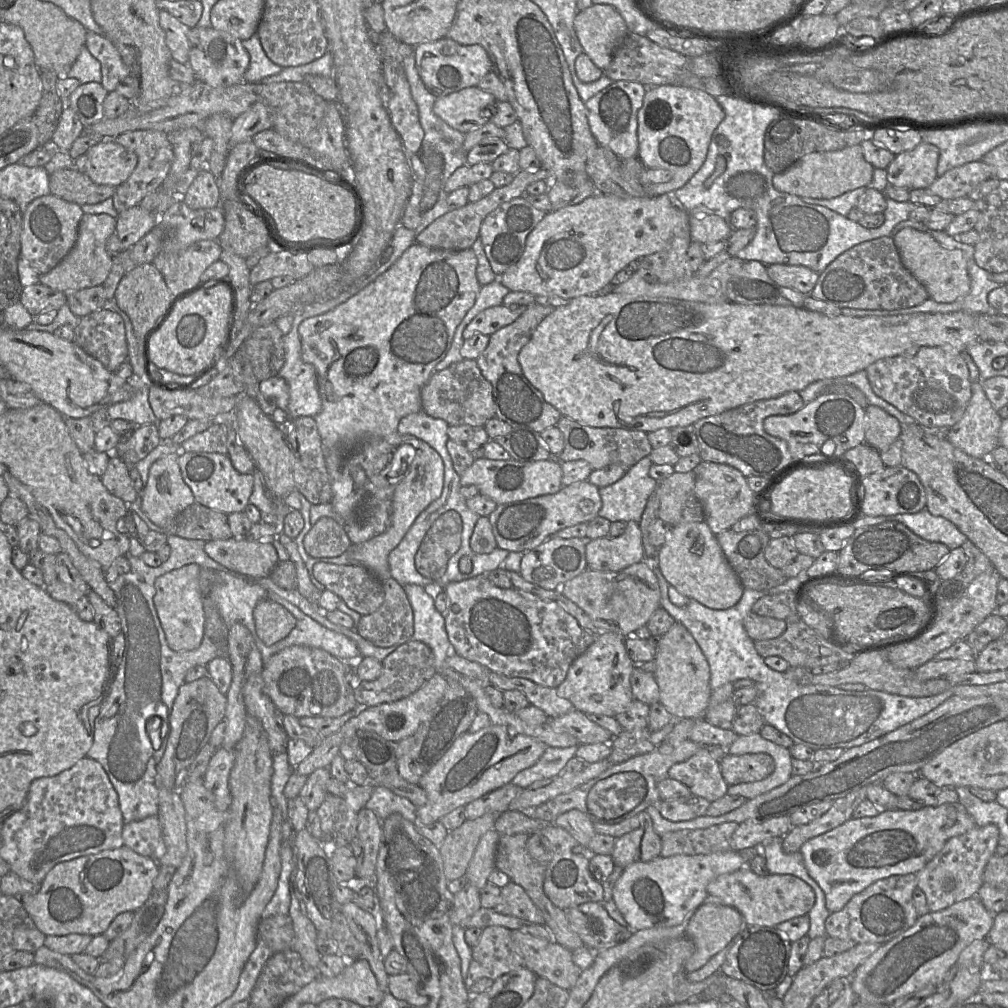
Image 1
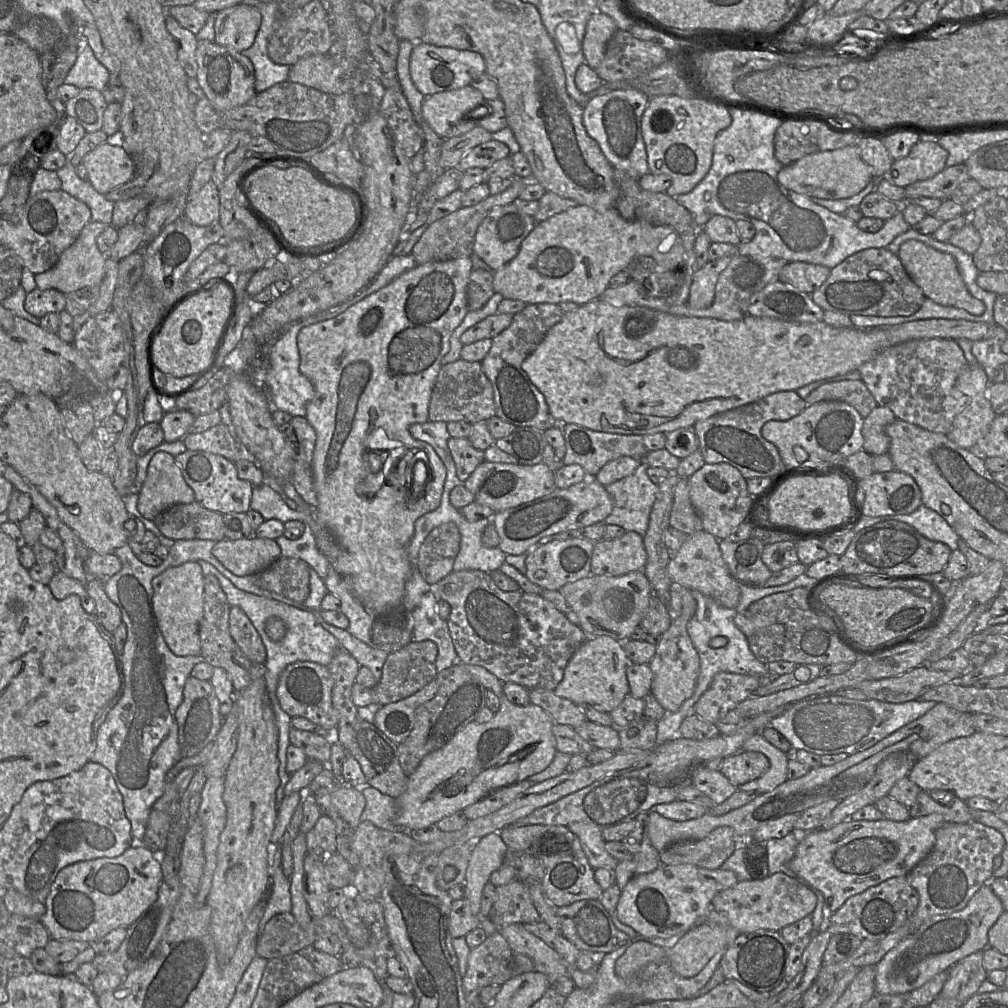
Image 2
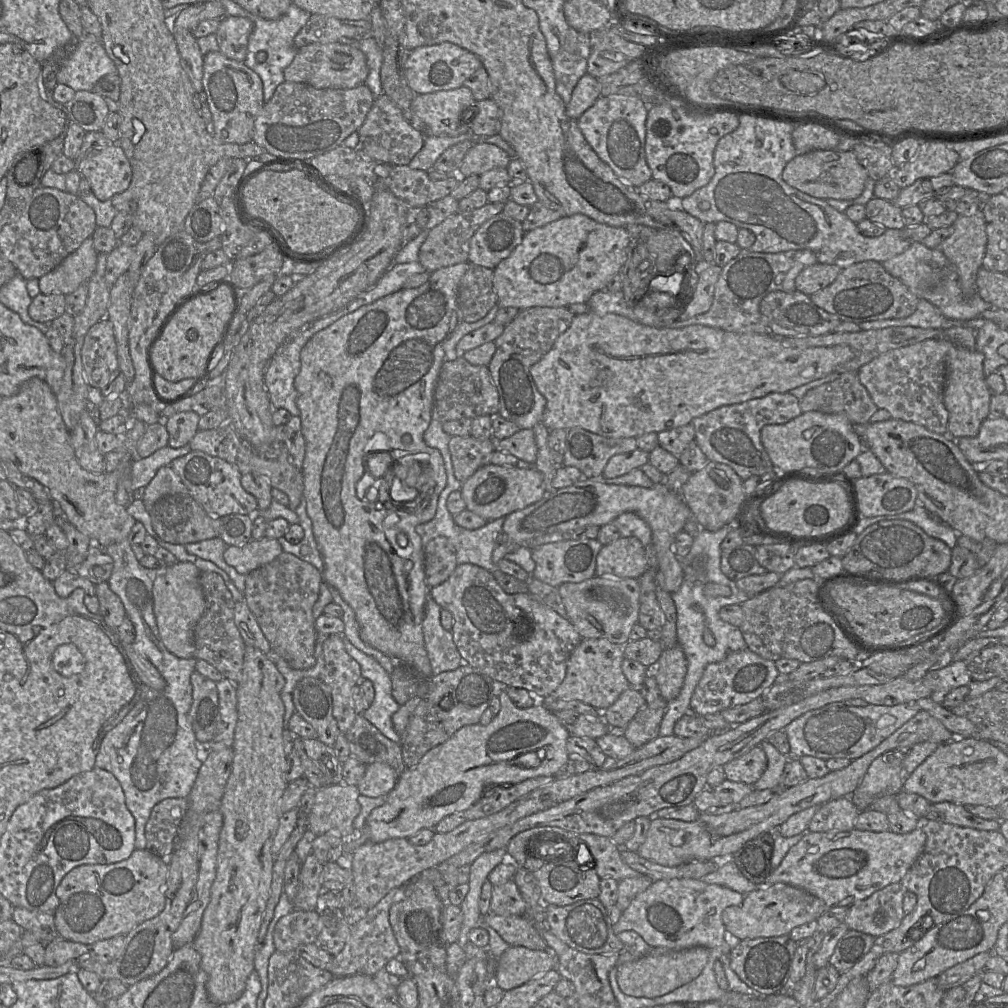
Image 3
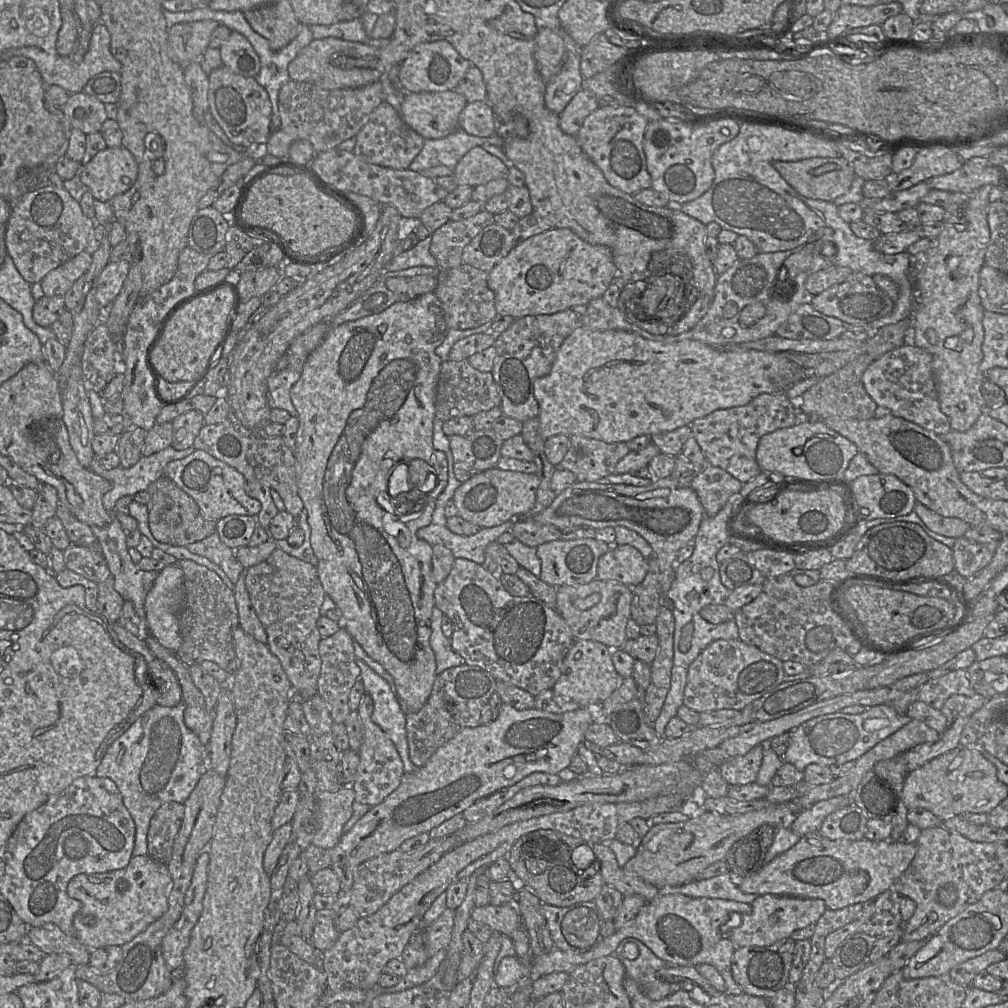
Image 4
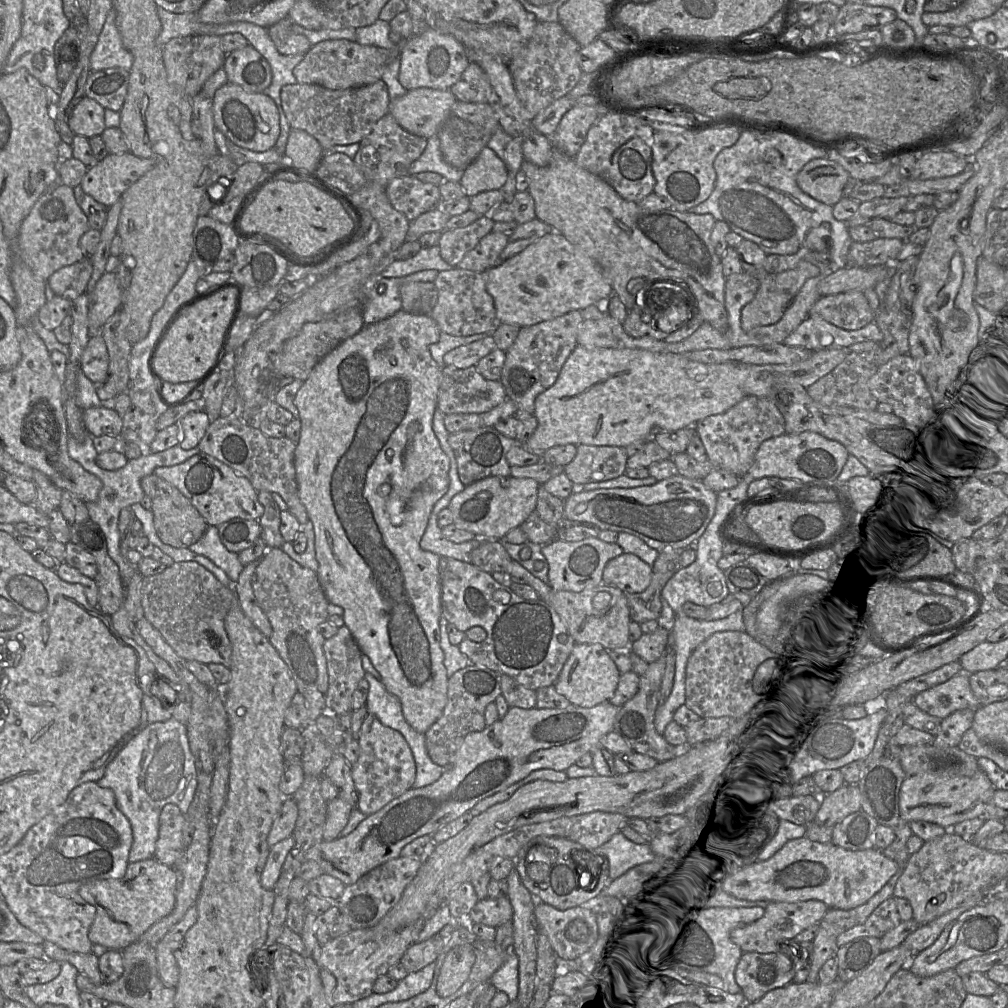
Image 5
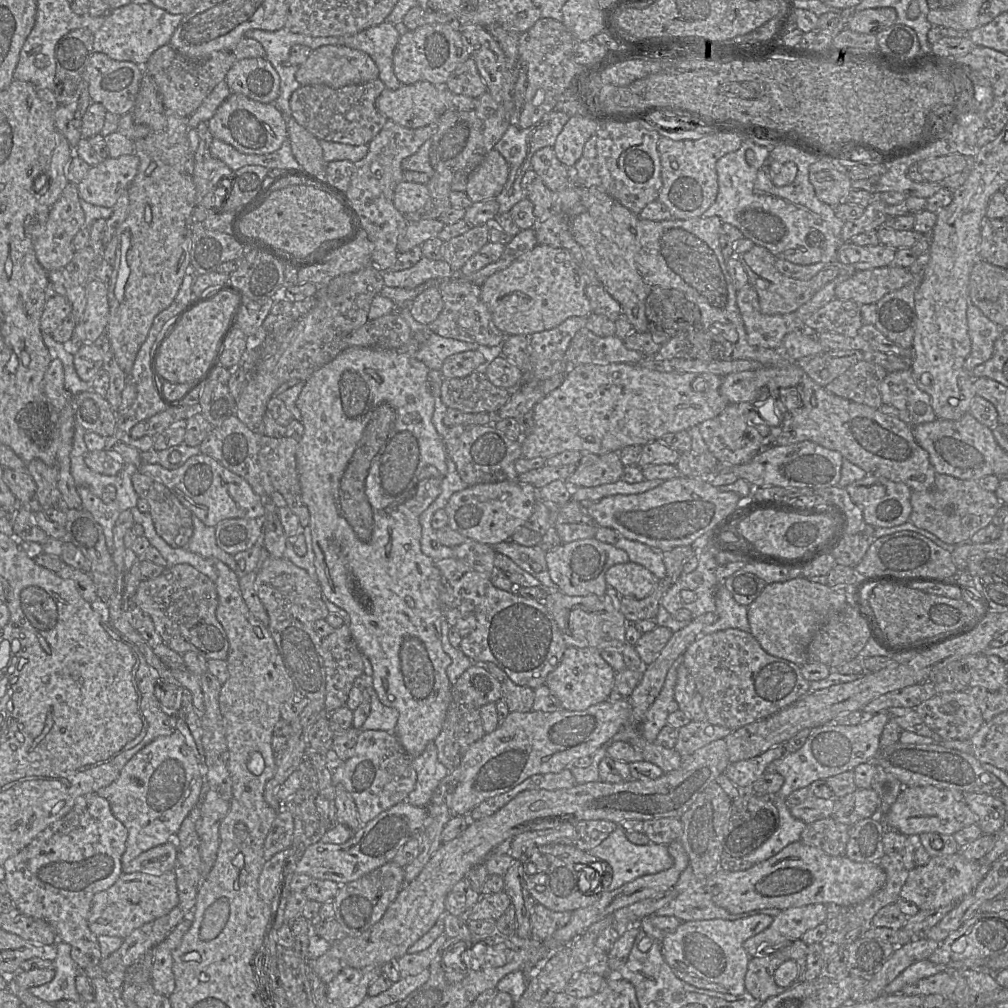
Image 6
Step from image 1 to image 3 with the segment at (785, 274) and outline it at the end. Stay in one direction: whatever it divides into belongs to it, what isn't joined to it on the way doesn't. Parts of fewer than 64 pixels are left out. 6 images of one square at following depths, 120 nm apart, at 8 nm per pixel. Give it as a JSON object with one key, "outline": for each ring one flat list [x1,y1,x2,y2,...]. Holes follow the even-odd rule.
{"outline":[[816,263,806,266,796,277,796,290,810,296,829,286,841,272,836,265]]}

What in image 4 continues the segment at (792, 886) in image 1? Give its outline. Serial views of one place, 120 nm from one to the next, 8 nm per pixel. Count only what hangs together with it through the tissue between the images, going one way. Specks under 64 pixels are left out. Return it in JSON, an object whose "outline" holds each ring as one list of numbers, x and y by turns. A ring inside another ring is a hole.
{"outline":[[774,894,757,896,751,906,751,913,741,914,742,917,738,925,737,922,733,922,732,925,730,920,725,924,726,933,724,935,727,934,727,937,736,947,769,946,781,939,790,937,796,930,817,923,827,909,826,903,822,899,778,896]]}

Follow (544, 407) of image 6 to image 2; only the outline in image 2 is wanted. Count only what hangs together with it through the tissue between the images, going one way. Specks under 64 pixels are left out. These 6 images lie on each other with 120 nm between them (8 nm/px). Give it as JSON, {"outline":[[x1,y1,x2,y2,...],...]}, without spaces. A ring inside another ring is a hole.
{"outline":[[596,299,580,305,575,311,564,313,561,321,550,328,535,351,522,362,522,369,527,373,533,385,544,395,549,412,556,424,577,424,594,431,621,435,648,435,688,428,694,426,697,421,759,401,775,392,796,391,814,381,858,370,862,364,888,347,890,346,884,331,879,329,859,329,854,326,833,327,824,321,799,323,752,315,740,320,724,321,715,318,677,316,640,306,611,305]]}

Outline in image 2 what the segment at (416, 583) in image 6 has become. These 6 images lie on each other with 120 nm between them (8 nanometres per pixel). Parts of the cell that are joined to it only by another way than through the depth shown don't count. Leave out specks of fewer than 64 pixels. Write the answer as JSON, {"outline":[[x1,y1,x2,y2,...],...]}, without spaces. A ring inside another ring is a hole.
{"outline":[[461,257,447,261,434,261,417,265,413,269,399,275,387,286,353,304,336,317,303,327,297,336,297,345,300,355,300,372,311,382,314,389,314,397,306,405,305,418,316,432,316,443,312,458,314,487,318,499,318,505,315,508,315,521,328,529,339,545,339,555,336,561,332,563,333,569,347,583,347,588,363,605,365,610,375,618,384,618,392,612,402,609,405,583,412,571,406,547,413,536,414,523,419,517,435,510,440,505,446,478,446,468,431,445,411,436,409,433,409,426,414,423,429,421,429,402,432,388,442,367,442,358,450,350,450,337,452,332,462,323,465,315,469,311,467,304,467,287,472,270,473,262,471,257],[391,449,398,450,398,452,405,452,408,449,419,449,426,454,428,467,425,461,422,462,426,466,428,477,425,479,427,483,423,490,423,494,421,496,411,496,411,483,409,489,407,489,407,487,403,486,403,481,400,477,393,477,392,474,386,476,384,484,373,495,358,494,356,491,358,483,366,480,370,475,379,475,388,460,385,453,374,453,373,451,388,451]]}

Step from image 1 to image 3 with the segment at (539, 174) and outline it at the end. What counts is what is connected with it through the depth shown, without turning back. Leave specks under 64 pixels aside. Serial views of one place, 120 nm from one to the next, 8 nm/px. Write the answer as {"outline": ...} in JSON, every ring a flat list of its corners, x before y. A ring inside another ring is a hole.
{"outline":[[488,202,481,208,455,213,446,218,442,223,429,231,426,240,419,249,418,263,424,267,426,272,432,273,441,268,467,262,472,236,484,222,501,213,504,205,505,203,501,202]]}

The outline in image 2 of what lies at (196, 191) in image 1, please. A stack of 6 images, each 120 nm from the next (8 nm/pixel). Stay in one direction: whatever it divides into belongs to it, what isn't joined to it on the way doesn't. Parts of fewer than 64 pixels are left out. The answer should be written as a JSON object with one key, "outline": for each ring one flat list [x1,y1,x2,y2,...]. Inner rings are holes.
{"outline":[[211,180,207,182,199,192,189,198,184,208,184,217,197,226,207,226,219,221,219,189]]}

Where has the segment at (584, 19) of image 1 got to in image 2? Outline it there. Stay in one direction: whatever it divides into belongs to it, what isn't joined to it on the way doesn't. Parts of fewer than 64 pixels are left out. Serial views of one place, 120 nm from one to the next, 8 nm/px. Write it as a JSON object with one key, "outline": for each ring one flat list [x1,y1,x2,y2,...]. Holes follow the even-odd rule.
{"outline":[[595,12,589,18,582,45,585,62,592,69,601,64,607,43,617,30,615,21,604,13]]}

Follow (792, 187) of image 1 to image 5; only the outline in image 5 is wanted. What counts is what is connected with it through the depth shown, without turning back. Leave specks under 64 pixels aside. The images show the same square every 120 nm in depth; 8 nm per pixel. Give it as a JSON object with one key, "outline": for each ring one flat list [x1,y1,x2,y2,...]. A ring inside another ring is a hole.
{"outline":[[816,158,804,165,796,181,800,189,810,197,834,206,844,196,849,174,834,160]]}

